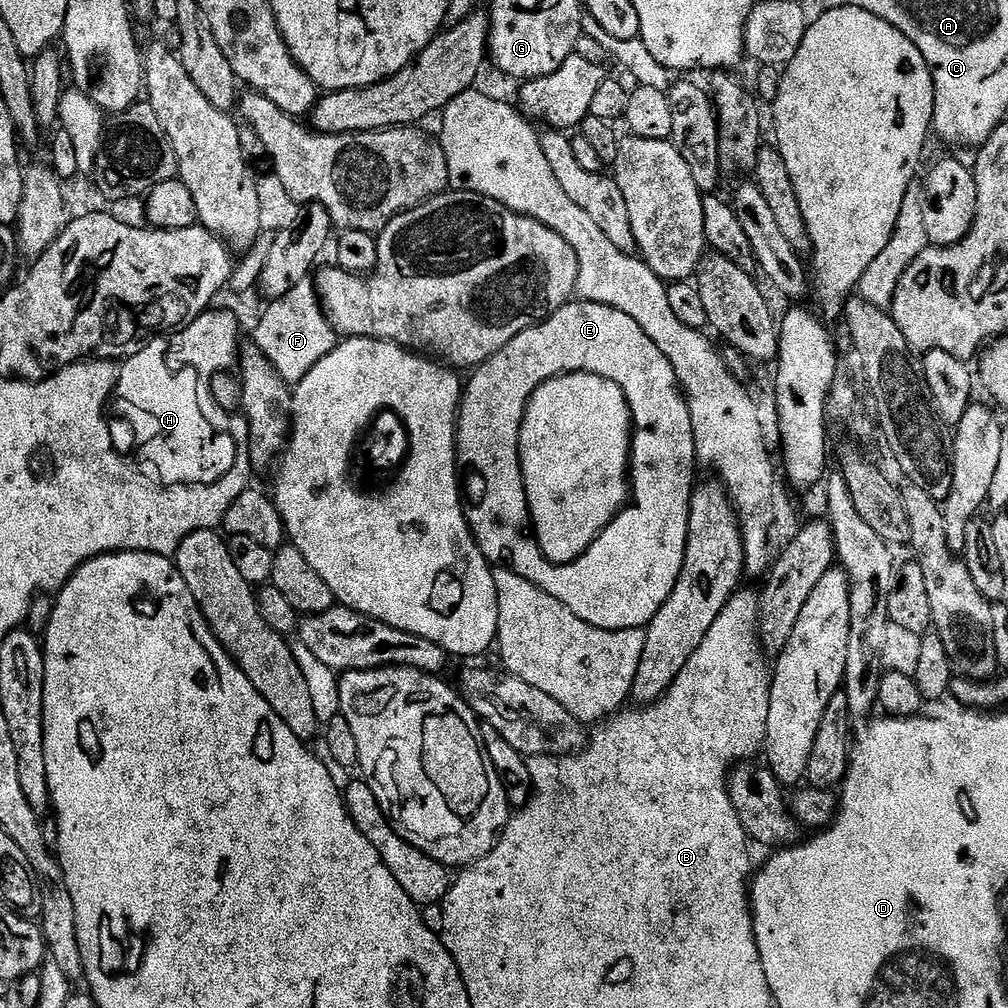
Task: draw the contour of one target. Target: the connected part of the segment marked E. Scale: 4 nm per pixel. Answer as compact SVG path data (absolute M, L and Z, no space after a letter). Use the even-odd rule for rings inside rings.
M576 298L569 303L563 304L553 316L547 316L539 324L535 324L534 327L522 330L522 334L518 334L509 344L502 346L502 350L495 352L489 360L485 360L471 373L471 376L472 381L469 384L467 381L460 401L460 415L456 425L456 458L459 471L462 473L462 496L466 501L468 525L472 527L472 535L475 536L478 546L488 563L493 566L509 568L511 572L517 572L522 578L534 582L534 586L538 586L542 590L546 590L546 594L558 598L558 602L562 602L562 606L574 610L574 614L578 614L578 618L582 618L582 622L590 622L590 626L598 626L602 630L647 629L653 618L658 614L658 610L662 610L664 603L672 597L672 591L680 577L680 571L684 565L686 546L688 545L688 523L690 522L692 493L698 487L698 479L696 480L698 457L695 450L694 426L691 425L690 410L688 409L688 398L685 396L680 383L676 381L676 371L672 363L666 358L666 354L662 354L662 350L658 350L658 346L650 338L650 334L646 334L646 330L642 330L642 326L638 326L638 322L634 322L634 318L630 318L630 314L626 314L614 306L606 306L598 302ZM568 372L589 372L590 374L598 374L602 378L610 378L626 394L628 404L632 407L632 422L634 425L634 447L630 457L630 496L632 501L630 506L625 506L608 523L606 530L602 530L602 534L598 539L577 560L569 564L555 564L542 554L540 543L537 542L534 535L532 516L528 513L528 499L526 498L522 466L520 465L520 427L524 421L524 412L528 408L528 403L534 394L534 390L538 390L538 386L542 386L547 380L552 380L555 376L565 376Z

